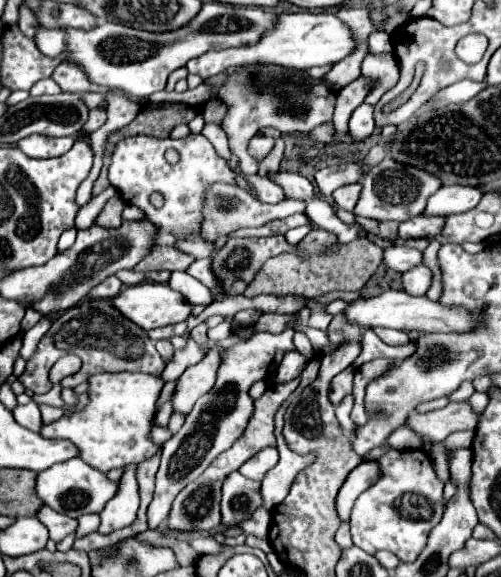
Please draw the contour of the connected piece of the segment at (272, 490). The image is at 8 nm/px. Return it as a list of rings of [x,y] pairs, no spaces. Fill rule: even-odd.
[[[289,399],[286,400],[275,416],[275,436],[277,436],[277,452],[279,452],[279,462],[277,466],[263,478],[261,484],[261,496],[263,496],[263,506],[267,510],[273,510],[283,496],[289,492],[289,486],[295,480],[295,474],[299,474],[307,464],[313,462],[313,458],[303,458],[297,456],[295,452],[289,450],[283,438],[283,427],[285,424],[284,415],[289,406]]]

